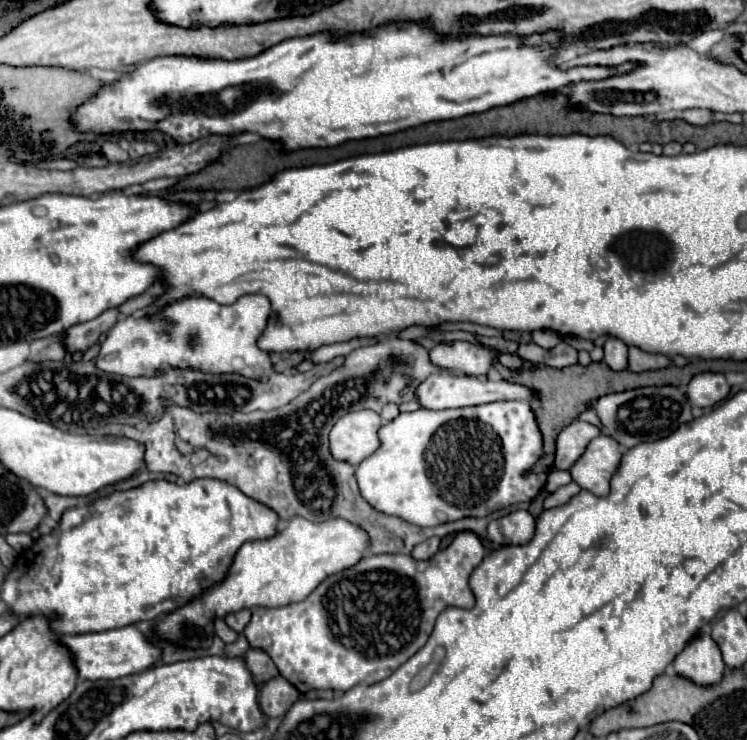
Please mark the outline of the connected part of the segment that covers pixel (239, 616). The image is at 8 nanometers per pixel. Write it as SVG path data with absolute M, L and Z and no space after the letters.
M240 610L240 612L228 614L224 620L226 620L226 624L228 624L232 630L242 632L242 630L246 628L246 624L250 622L250 616L252 616L252 612L250 612L250 610Z

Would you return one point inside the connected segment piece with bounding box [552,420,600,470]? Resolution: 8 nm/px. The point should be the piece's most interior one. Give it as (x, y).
(571, 442)

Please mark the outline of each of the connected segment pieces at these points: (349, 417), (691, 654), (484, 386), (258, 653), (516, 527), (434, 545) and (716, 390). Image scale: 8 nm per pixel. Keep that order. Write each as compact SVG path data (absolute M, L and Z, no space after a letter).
M358 410L342 416L328 436L332 458L358 466L378 448L380 440L376 432L380 426L382 418L372 410Z
M698 634L676 656L674 668L678 676L688 678L698 686L714 686L722 680L726 664L710 634Z
M436 372L434 376L428 376L422 384L416 388L416 400L422 408L428 410L446 410L446 408L462 408L462 406L476 406L496 400L528 400L530 404L536 404L534 392L530 388L502 380L502 378L474 378L474 376L462 376L462 374L450 374L450 372Z
M248 648L242 658L244 658L248 670L252 672L252 676L256 678L256 682L260 682L260 684L266 684L268 680L272 680L280 674L276 664L272 662L272 658L262 648Z
M516 510L488 524L488 538L500 546L526 544L534 536L536 518L528 510Z
M432 536L432 538L424 540L422 544L418 544L418 548L414 548L412 556L416 560L430 560L438 550L440 550L440 538L438 536Z
M704 372L694 376L688 384L690 402L700 408L712 408L714 404L722 402L728 394L730 394L730 384L726 382L724 374Z

